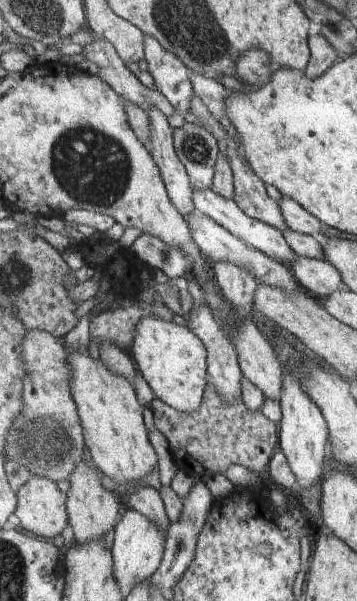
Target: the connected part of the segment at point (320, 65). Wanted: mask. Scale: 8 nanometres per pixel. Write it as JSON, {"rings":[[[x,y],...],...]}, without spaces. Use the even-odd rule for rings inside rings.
{"rings":[[[317,30],[309,33],[309,62],[303,73],[310,79],[323,74],[339,58],[334,46]]]}

